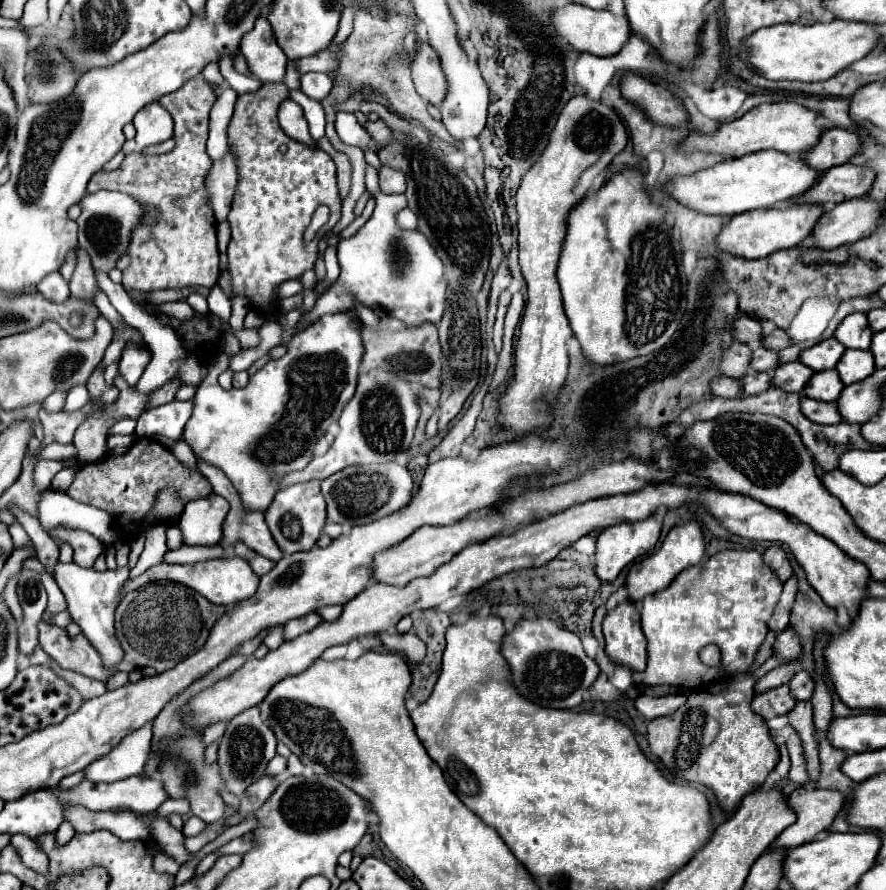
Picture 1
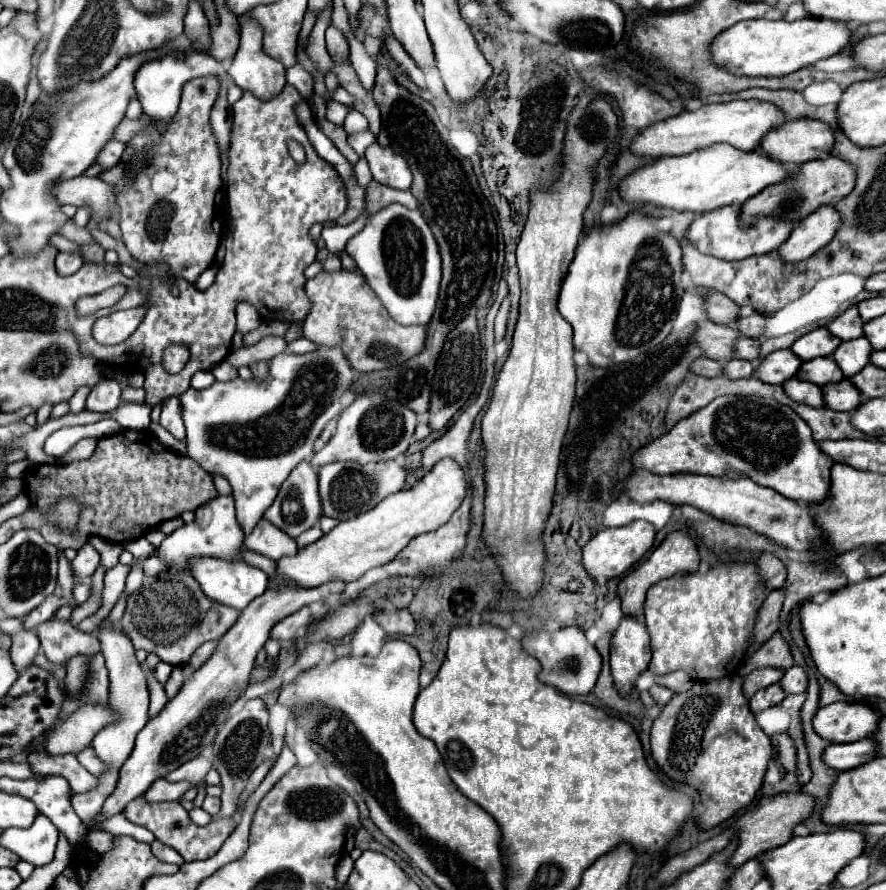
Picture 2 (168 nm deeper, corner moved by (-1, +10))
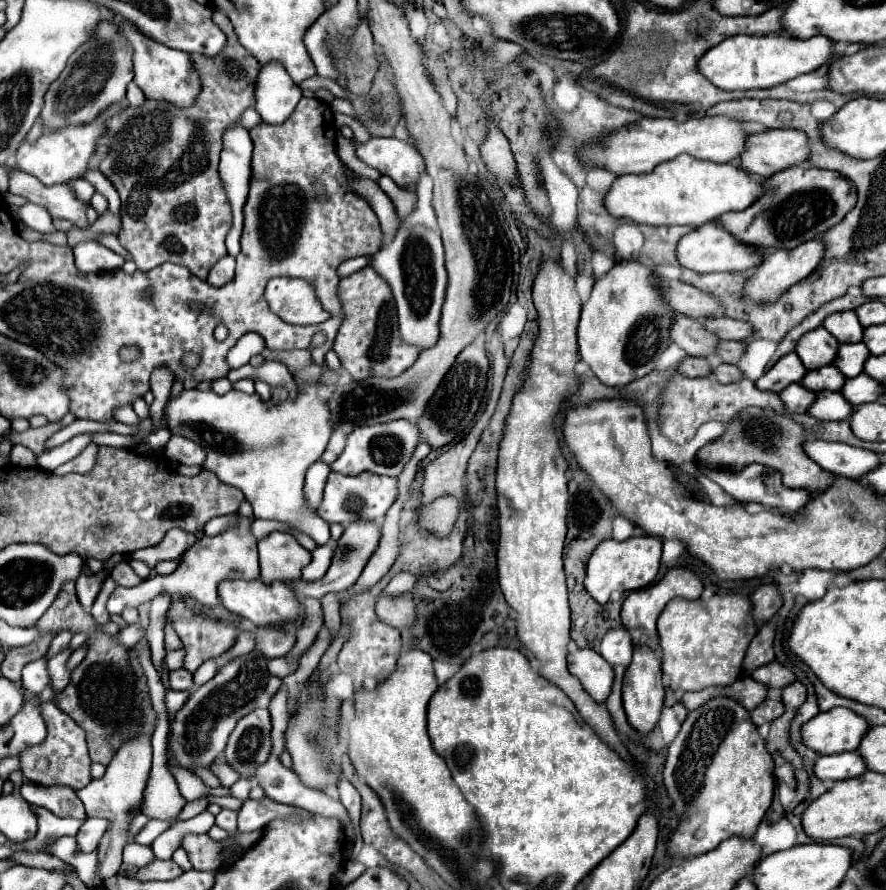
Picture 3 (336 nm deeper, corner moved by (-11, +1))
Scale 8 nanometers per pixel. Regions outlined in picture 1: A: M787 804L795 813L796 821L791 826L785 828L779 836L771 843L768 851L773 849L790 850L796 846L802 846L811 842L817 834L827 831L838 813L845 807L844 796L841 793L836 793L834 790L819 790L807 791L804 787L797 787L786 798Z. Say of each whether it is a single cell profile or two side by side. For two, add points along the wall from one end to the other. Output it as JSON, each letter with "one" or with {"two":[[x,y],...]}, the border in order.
{"A":"one"}

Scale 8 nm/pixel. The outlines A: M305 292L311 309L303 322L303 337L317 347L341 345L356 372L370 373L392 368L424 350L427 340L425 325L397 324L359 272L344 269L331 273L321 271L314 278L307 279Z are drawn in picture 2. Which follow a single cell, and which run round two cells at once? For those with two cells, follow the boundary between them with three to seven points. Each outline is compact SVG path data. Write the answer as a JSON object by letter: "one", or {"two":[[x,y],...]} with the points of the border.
{"A":"one"}

